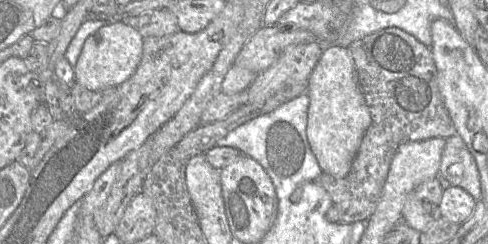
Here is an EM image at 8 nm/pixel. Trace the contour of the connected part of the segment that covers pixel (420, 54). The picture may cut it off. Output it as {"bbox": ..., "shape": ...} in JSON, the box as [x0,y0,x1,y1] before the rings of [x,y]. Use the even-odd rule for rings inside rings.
{"bbox":[320,27,456,224],"shape":[[[390,27],[356,40],[348,49],[354,61],[360,89],[370,112],[371,124],[362,139],[349,173],[340,179],[326,173],[320,177],[320,184],[330,194],[333,204],[340,212],[338,223],[343,224],[367,221],[375,212],[392,158],[400,144],[431,138],[448,139],[456,134],[453,121],[439,92],[437,69],[429,47],[404,30]]]}

